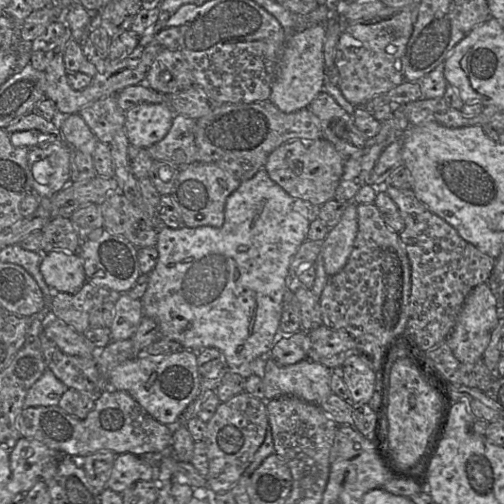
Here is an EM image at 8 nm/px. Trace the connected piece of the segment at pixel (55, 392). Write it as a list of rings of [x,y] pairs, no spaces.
[[[47,369],[38,381],[29,389],[24,406],[59,406],[61,397],[69,388],[54,373]]]

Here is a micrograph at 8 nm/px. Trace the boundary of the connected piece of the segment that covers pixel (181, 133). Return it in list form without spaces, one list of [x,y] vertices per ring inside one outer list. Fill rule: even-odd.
[[[175,114],[168,134],[158,143],[147,148],[154,161],[185,167],[197,162],[195,143],[196,120]]]

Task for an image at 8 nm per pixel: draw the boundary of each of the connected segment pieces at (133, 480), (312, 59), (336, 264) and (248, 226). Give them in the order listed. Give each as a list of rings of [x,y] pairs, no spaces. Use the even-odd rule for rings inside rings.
[[[125,453],[117,455],[107,488],[123,494],[139,481],[151,481],[157,475],[157,468],[141,457]]]
[[[316,24],[288,36],[269,101],[284,113],[309,107],[324,87],[324,42],[326,24]]]
[[[351,201],[340,222],[330,228],[322,242],[322,256],[327,275],[333,276],[346,265],[358,232],[357,205]]]
[[[261,169],[250,180],[241,182],[239,188],[227,198],[225,221],[222,227],[201,226],[188,228],[182,226],[178,229],[171,229],[163,226],[159,228],[156,244],[158,261],[155,268],[148,274],[148,287],[144,296],[140,299],[144,317],[152,318],[158,323],[161,338],[180,343],[184,350],[199,352],[206,348],[218,349],[222,353],[226,367],[229,370],[245,370],[252,361],[268,356],[275,341],[281,335],[280,321],[283,310],[283,297],[289,288],[290,264],[300,246],[308,240],[307,234],[310,223],[315,218],[315,211],[317,210],[310,203],[290,196],[269,177],[264,169]]]

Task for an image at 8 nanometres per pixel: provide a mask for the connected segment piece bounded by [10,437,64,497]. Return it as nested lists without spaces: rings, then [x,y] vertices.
[[[21,437],[10,451],[12,492],[24,496],[42,479],[44,466],[63,455],[38,440]]]

